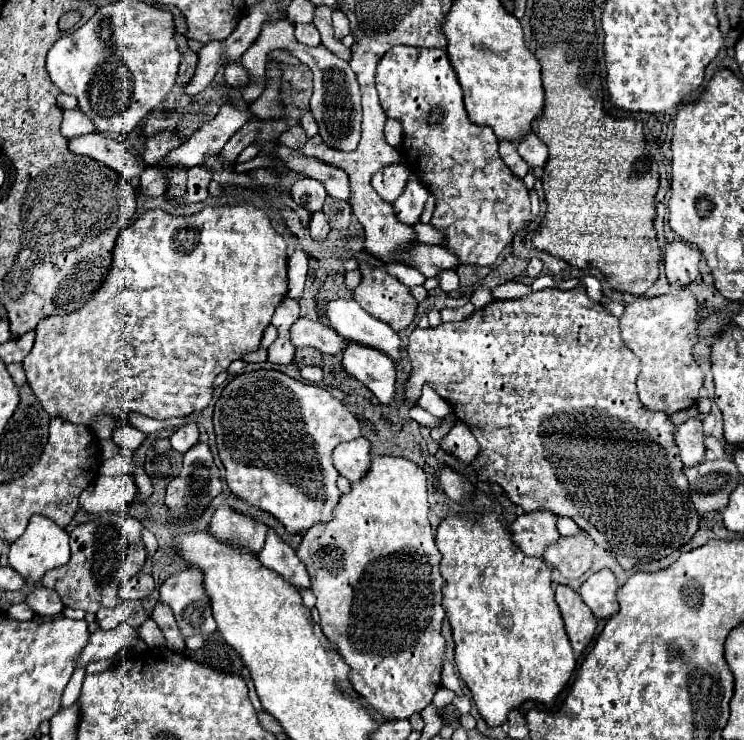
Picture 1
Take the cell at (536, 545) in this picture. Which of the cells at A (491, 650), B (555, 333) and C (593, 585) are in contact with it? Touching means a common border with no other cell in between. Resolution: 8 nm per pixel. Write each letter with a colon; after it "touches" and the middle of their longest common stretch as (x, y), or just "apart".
A: touches (518, 545)
B: touches (543, 510)
C: apart

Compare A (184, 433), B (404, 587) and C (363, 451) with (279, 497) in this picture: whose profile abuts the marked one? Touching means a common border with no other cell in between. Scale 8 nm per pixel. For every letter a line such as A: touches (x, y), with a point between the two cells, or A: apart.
A: apart
B: touches (325, 521)
C: touches (333, 450)

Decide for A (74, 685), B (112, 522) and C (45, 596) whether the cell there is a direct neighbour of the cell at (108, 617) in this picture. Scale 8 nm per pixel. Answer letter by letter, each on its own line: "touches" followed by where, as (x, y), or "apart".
A: apart
B: touches (109, 607)
C: apart

